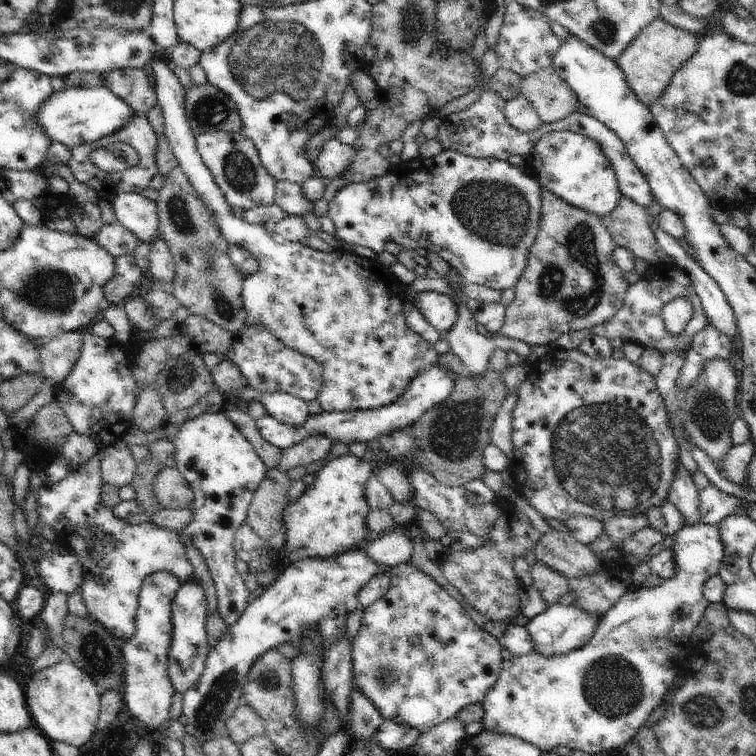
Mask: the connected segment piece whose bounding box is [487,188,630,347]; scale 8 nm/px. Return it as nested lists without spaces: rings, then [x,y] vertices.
[[[546,188],[542,192],[542,209],[538,236],[530,248],[526,268],[516,282],[515,298],[506,307],[504,326],[498,335],[487,334],[487,338],[502,336],[534,346],[553,344],[560,336],[568,332],[590,329],[611,320],[625,304],[624,300],[629,283],[624,272],[614,262],[613,254],[617,250],[602,217],[586,212],[554,196]]]

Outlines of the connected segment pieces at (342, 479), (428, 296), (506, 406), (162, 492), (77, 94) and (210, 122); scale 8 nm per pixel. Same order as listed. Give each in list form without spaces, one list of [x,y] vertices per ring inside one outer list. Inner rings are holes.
[[[350,452],[338,456],[324,463],[316,474],[316,479],[311,486],[295,502],[288,503],[283,512],[284,530],[286,530],[283,550],[290,556],[290,562],[298,562],[306,558],[332,558],[340,556],[344,552],[356,550],[360,546],[367,545],[372,539],[366,526],[366,514],[371,510],[365,498],[365,487],[368,480],[374,475],[372,466],[363,460],[356,458]]]
[[[417,292],[414,306],[422,316],[441,333],[445,335],[455,326],[459,311],[458,304],[444,293]]]
[[[517,391],[509,394],[504,400],[491,427],[491,443],[497,448],[500,448],[500,450],[508,456],[508,459],[514,454],[514,446],[512,446],[511,440],[511,423],[512,414],[514,413],[514,408],[516,408],[516,402],[518,402]]]
[[[169,462],[154,480],[154,495],[160,509],[190,509],[195,500],[186,478]]]
[[[78,87],[68,88],[62,92],[53,92],[34,120],[38,126],[50,136],[50,140],[64,144],[70,150],[83,144],[93,144],[110,134],[116,134],[124,128],[137,113],[130,108],[130,104],[122,101],[106,87]]]
[[[206,82],[192,86],[185,95],[185,116],[195,137],[208,132],[240,132],[242,118],[222,90]]]

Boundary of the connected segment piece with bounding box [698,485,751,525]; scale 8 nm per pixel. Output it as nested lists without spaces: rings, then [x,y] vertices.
[[[709,485],[699,494],[700,523],[718,524],[732,514],[746,515],[746,508],[751,502],[736,498],[730,494],[722,493],[719,489]]]

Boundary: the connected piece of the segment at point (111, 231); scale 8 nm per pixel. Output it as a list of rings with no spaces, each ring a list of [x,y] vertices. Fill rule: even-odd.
[[[119,223],[103,225],[92,240],[96,240],[98,246],[102,246],[106,252],[110,252],[114,259],[118,256],[133,254],[141,243],[134,232],[130,232],[128,228]]]

